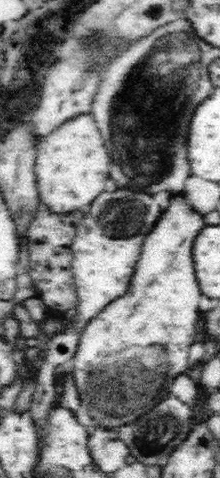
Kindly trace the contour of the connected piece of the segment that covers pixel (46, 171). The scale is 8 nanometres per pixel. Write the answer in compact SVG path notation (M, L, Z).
M90 113L77 115L75 119L66 121L43 139L43 142L37 147L34 173L40 204L54 215L74 214L73 211L77 211L81 207L87 209L95 198L108 189L111 184L109 157L107 157L99 129Z

